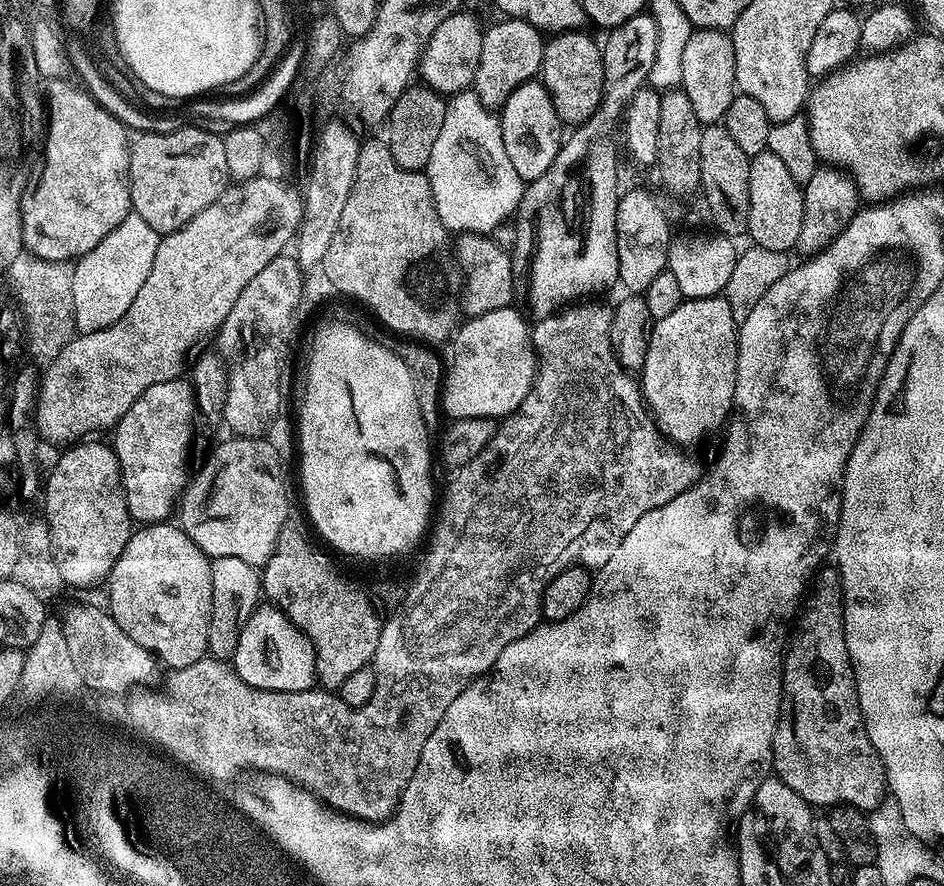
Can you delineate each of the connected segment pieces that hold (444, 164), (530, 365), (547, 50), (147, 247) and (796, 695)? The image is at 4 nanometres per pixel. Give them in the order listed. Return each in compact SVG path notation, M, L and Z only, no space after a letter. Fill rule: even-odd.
M471 90L457 92L448 100L448 109L446 110L446 118L442 121L442 130L434 142L434 150L430 150L430 162L426 169L426 175L430 182L430 190L434 196L434 206L438 210L438 218L443 222L449 233L452 234L459 234L461 232L489 234L496 226L505 223L510 217L508 215L516 207L521 207L526 191L526 182L522 178L518 178L518 170L514 170L514 165L510 163L510 158L506 155L506 146L502 146L502 126L500 125L499 115L489 108L484 108L475 92Z
M509 306L506 308L499 308L498 310L490 310L481 316L465 319L463 323L457 327L450 340L450 345L452 344L452 357L450 357L449 360L446 360L446 371L442 381L443 415L448 415L448 418L451 418L452 420L461 420L462 418L482 418L483 416L503 418L509 416L511 412L515 412L516 407L523 402L529 389L532 388L532 379L536 374L536 356L532 347L532 333L530 331L529 321L524 321L514 309L515 307Z
M587 31L561 32L545 43L540 63L540 76L545 90L554 102L561 125L579 126L598 110L604 97L604 54L599 43L587 36Z
M135 214L126 217L118 227L110 230L94 250L80 257L74 264L74 310L77 329L97 332L109 328L138 298L150 266L154 266L154 254L158 254L162 236L146 226L142 218Z
M821 567L811 577L810 587L794 620L794 631L786 644L782 683L784 694L780 702L780 723L776 726L772 743L774 775L786 782L786 786L790 786L790 790L810 806L849 804L865 814L872 812L886 796L884 764L866 734L858 706L856 675L846 650L844 591L840 585L840 573L835 567Z

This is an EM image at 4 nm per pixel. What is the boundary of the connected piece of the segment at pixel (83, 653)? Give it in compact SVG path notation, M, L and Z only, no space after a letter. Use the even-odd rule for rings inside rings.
M72 604L65 610L64 617L58 620L62 648L72 659L69 660L71 667L84 672L88 684L96 684L96 692L119 694L151 674L154 657L125 635L114 622L111 612L100 608L92 604Z

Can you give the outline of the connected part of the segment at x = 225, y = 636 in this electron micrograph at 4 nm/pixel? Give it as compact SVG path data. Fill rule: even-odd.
M215 558L210 570L212 605L208 627L208 656L213 660L231 661L236 654L240 627L256 611L262 600L262 576L257 568L240 558Z

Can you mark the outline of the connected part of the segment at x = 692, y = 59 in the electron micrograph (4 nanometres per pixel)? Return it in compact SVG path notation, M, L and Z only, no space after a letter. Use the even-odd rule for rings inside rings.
M698 28L690 34L686 50L682 54L682 82L694 114L698 114L701 125L723 121L730 102L738 94L736 87L736 67L734 66L734 46L727 31L718 28Z

